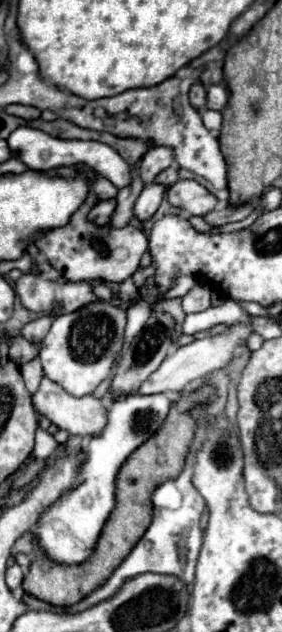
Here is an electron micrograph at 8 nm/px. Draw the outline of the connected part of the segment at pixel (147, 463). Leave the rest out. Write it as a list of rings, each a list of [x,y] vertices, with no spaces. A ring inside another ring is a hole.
[[[185,417],[185,421],[171,419],[171,421],[167,421],[167,429],[169,431],[163,435],[163,427],[161,427],[159,435],[153,435],[151,439],[147,439],[121,465],[121,469],[117,473],[117,481],[115,481],[115,509],[111,511],[109,519],[105,521],[99,541],[87,561],[83,561],[79,565],[57,563],[43,553],[37,537],[33,539],[35,561],[31,563],[29,573],[23,579],[23,589],[27,593],[31,593],[51,605],[73,605],[81,597],[85,597],[85,593],[91,593],[97,585],[101,585],[109,577],[109,573],[113,573],[113,569],[129,555],[129,549],[133,549],[133,545],[143,537],[145,529],[151,523],[151,517],[153,517],[151,493],[155,491],[157,485],[161,485],[167,479],[177,477],[177,473],[181,473],[185,455],[189,451],[189,443],[193,437],[195,423],[189,417]],[[177,429],[183,429],[183,431],[177,431]]]

